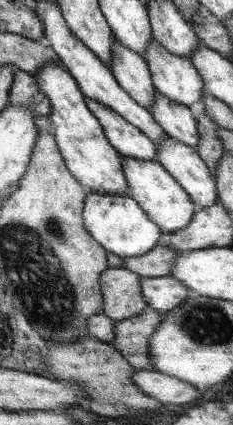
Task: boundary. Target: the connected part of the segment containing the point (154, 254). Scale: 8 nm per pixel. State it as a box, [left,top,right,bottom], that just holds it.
[120,244,180,277]

